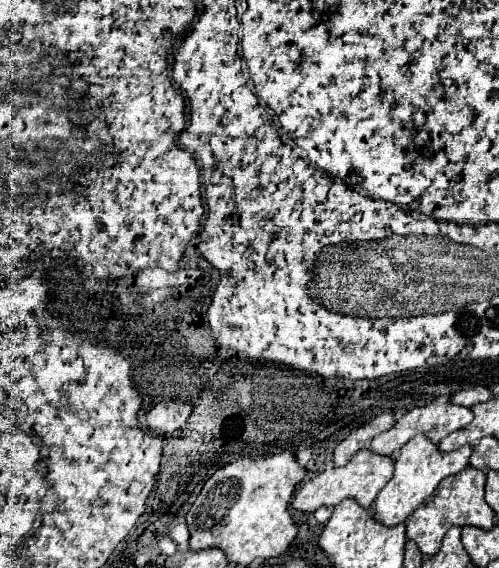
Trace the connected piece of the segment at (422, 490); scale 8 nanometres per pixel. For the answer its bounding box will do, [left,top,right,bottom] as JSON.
[375,435,473,525]

